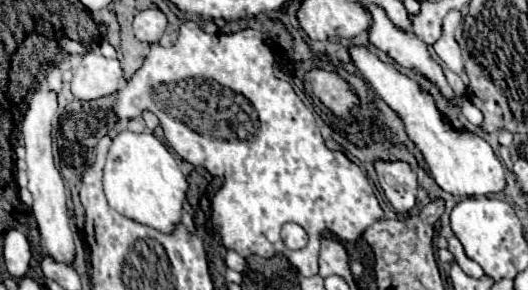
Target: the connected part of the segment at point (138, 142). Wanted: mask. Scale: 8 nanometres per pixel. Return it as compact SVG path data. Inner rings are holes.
M118 133L108 151L104 167L104 193L112 209L140 225L170 235L182 223L186 189L188 183L176 159L152 133Z

